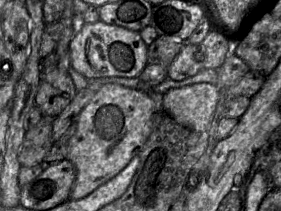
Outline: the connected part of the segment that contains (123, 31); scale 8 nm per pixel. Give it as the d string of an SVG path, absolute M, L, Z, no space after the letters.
M103 21L82 23L69 44L72 68L88 80L98 77L139 77L148 65L148 45L140 32Z

